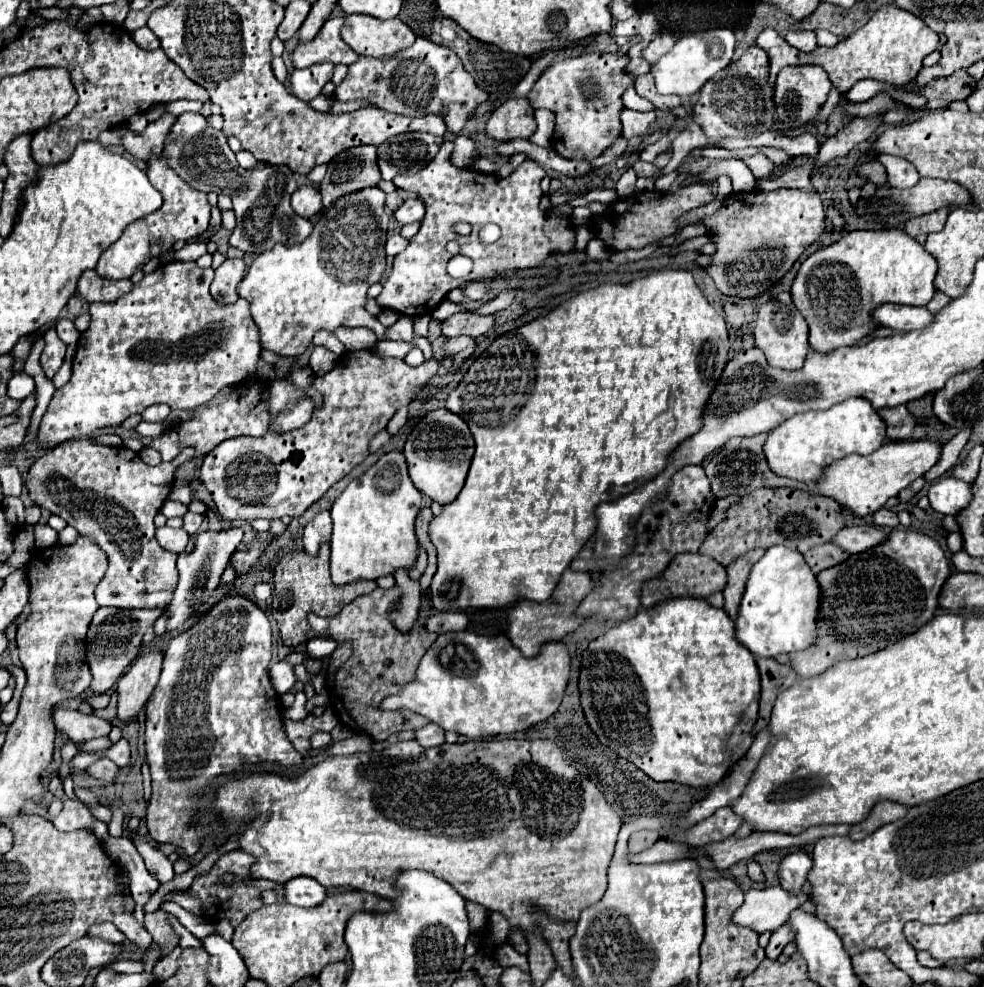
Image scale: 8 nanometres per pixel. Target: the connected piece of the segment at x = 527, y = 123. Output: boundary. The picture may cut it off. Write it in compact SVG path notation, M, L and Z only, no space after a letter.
M527 98L503 102L487 120L485 134L495 142L507 142L515 138L531 138L537 122L533 118L533 108Z

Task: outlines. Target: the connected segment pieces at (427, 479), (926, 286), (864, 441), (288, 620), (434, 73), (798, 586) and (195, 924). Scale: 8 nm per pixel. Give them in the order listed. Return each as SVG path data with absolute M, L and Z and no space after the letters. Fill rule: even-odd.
M439 408L429 412L415 424L405 442L403 454L407 458L409 476L417 486L417 490L421 490L439 504L449 504L457 498L457 494L465 484L473 450L475 450L475 440L467 424L447 408Z
M855 230L801 264L791 298L809 324L811 350L829 354L869 336L877 328L871 312L881 304L927 306L935 294L935 274L935 258L903 230ZM821 312L827 312L827 320Z
M849 398L841 404L831 406L821 412L803 412L783 426L777 426L769 432L765 442L765 456L769 468L785 478L793 478L805 484L813 484L823 476L823 470L845 458L847 454L871 454L879 450L885 442L885 426L879 414L873 410L871 402L863 398Z
M323 544L319 550L319 556L309 556L307 552L291 552L285 554L283 560L277 564L273 574L273 618L279 624L279 634L283 638L283 644L289 648L295 648L299 644L305 644L315 638L311 634L307 614L315 612L319 616L333 616L339 614L339 608L353 602L357 596L369 594L377 588L375 582L353 582L347 586L335 586L331 582L329 574L329 546Z
M417 38L413 46L393 56L359 56L359 60L349 66L349 74L347 66L339 64L333 74L333 84L339 84L333 92L333 98L339 102L367 100L375 108L403 116L439 114L445 120L447 130L453 134L459 134L463 124L475 114L477 106L487 100L487 92L477 88L455 52L445 46L437 46L427 38Z
M771 546L763 558L753 566L747 590L743 594L739 616L735 620L737 640L747 646L755 656L775 658L779 654L791 654L799 650L807 650L807 646L815 644L815 622L819 622L819 582L817 574L811 572L801 552L787 546Z
M167 902L163 908L165 908L167 912L171 912L171 914L175 914L177 920L179 920L195 938L203 940L203 938L207 938L207 934L215 934L215 926L211 926L211 922L201 922L199 918L195 918L193 914L189 914L187 910L183 910L179 904Z

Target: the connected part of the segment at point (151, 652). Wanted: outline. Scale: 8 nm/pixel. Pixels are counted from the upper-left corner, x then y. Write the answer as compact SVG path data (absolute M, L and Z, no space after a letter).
M145 646L141 650L143 654L117 682L117 718L121 722L131 722L141 712L161 674L163 654L151 646Z

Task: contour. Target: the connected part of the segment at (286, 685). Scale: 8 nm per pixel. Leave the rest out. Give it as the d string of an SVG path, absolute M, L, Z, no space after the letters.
M277 662L277 664L271 664L271 666L269 666L269 674L271 674L273 688L275 688L279 694L285 694L287 690L291 690L293 684L297 682L295 668L293 668L289 662Z

